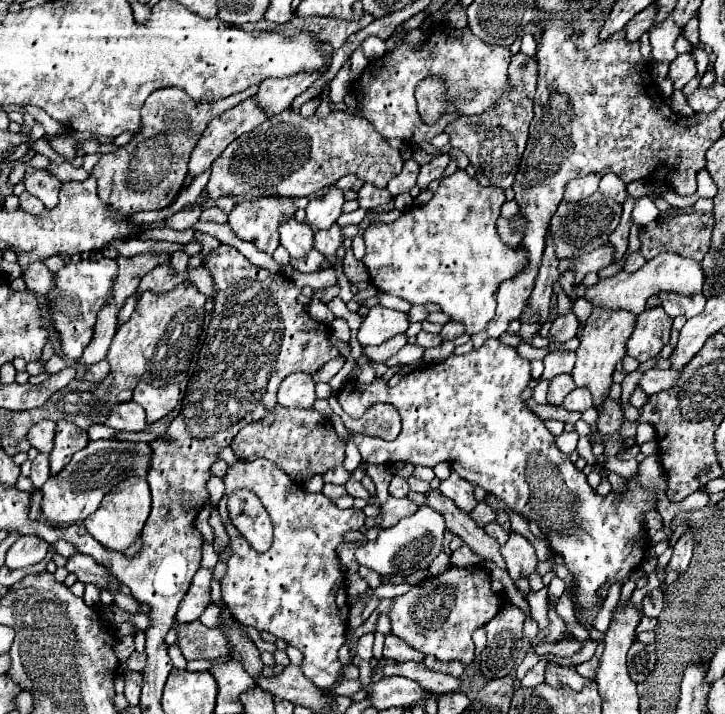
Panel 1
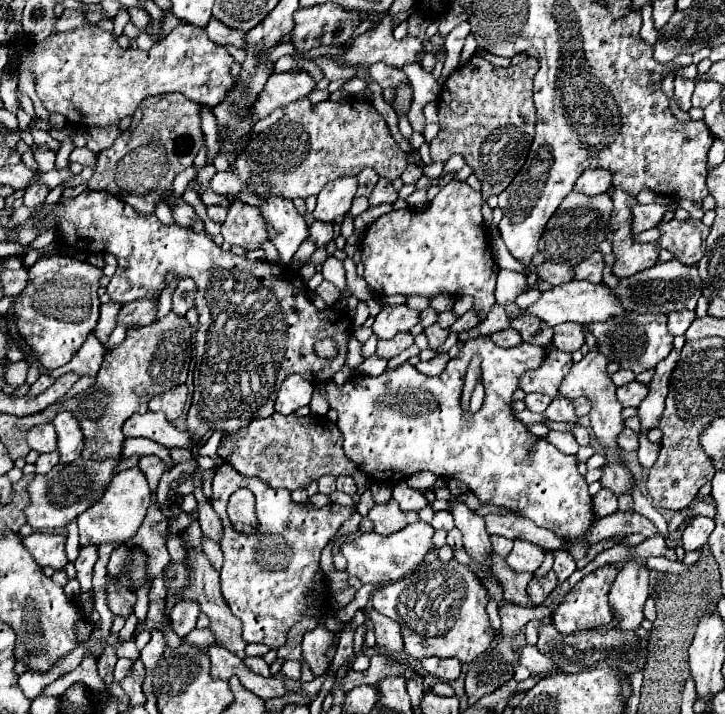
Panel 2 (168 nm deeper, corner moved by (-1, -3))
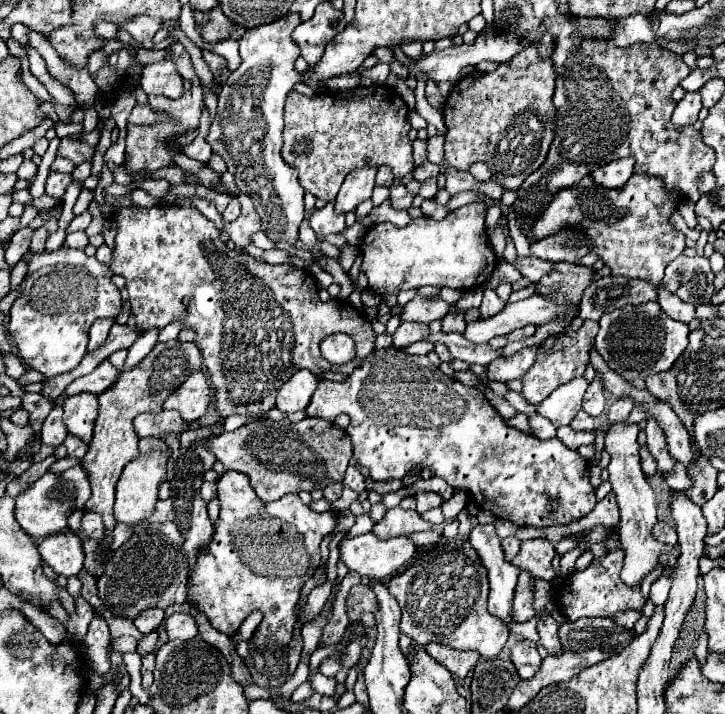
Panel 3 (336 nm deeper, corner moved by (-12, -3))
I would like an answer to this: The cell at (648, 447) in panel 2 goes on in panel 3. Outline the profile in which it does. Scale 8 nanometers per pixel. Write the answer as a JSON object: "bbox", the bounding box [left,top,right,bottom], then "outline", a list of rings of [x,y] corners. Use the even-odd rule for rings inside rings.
{"bbox":[664,462,692,490],"outline":[[[676,462],[676,470],[672,470],[672,474],[668,474],[668,478],[664,478],[666,484],[672,488],[672,490],[686,490],[692,486],[684,466],[680,466],[680,462]]]}

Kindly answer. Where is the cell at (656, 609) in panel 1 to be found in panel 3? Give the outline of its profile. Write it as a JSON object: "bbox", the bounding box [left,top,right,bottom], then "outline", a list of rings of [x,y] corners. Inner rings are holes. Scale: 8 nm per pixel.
{"bbox":[614,610,642,630],"outline":[[[636,610],[636,612],[622,612],[620,616],[616,614],[616,616],[614,616],[614,620],[616,620],[620,626],[624,626],[624,628],[632,630],[632,626],[640,620],[640,616],[642,616],[642,612],[640,612],[640,610]]]}

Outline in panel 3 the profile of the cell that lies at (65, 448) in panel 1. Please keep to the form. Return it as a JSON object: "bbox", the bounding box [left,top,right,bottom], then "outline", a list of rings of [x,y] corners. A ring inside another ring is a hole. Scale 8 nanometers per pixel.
{"bbox":[64,394,98,444],"outline":[[[76,394],[64,398],[64,424],[68,432],[90,444],[94,432],[94,420],[98,416],[98,396],[96,394]]]}

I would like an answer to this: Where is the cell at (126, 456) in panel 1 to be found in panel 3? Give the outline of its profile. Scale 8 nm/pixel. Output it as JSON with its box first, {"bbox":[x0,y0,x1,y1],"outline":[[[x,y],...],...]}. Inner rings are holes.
{"bbox":[16,464,90,538],"outline":[[[76,464],[64,470],[62,474],[46,472],[40,480],[30,484],[26,492],[16,496],[16,518],[32,538],[44,538],[50,534],[64,532],[68,528],[68,516],[74,510],[84,510],[88,498],[90,498],[90,480],[84,466]]]}

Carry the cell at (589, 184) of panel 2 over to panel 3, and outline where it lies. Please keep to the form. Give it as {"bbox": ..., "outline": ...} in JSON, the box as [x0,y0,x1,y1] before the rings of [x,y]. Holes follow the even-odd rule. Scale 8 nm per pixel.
{"bbox":[592,158,634,188],"outline":[[[620,158],[616,162],[610,162],[592,170],[594,182],[598,182],[600,186],[608,186],[608,188],[624,186],[632,174],[634,174],[632,158]]]}

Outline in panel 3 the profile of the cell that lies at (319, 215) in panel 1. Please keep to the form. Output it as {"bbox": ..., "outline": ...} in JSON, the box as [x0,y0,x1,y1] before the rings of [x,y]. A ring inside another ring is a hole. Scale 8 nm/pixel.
{"bbox":[334,168,376,214],"outline":[[[376,168],[352,170],[346,176],[340,192],[336,194],[336,200],[334,200],[336,214],[352,212],[352,210],[356,210],[356,206],[360,202],[368,200],[374,190],[374,176],[376,176]]]}

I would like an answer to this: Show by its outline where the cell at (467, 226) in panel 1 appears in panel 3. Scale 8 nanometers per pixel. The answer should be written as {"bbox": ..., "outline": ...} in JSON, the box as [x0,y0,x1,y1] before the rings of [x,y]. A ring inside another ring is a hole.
{"bbox":[360,202,498,296],"outline":[[[472,202],[452,210],[444,220],[420,216],[412,218],[404,228],[390,222],[372,226],[360,244],[362,272],[368,276],[368,288],[384,296],[420,286],[448,286],[456,290],[482,286],[498,264],[498,258],[488,244],[484,222],[486,206],[482,202]]]}

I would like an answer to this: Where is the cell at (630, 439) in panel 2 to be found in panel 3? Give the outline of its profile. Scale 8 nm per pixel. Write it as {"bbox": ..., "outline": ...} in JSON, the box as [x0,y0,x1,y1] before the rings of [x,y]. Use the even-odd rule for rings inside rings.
{"bbox":[640,444,657,477],"outline":[[[644,444],[640,448],[640,458],[642,458],[642,470],[646,477],[650,477],[657,472],[656,460],[652,460],[652,454],[648,454],[648,446]]]}

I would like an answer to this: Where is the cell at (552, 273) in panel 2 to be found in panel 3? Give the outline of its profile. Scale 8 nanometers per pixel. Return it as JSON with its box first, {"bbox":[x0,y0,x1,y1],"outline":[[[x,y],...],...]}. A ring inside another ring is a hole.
{"bbox":[516,256,554,282],"outline":[[[530,256],[530,258],[518,258],[516,262],[516,268],[522,272],[524,278],[528,278],[530,282],[538,282],[544,274],[548,274],[548,270],[552,270],[554,262],[544,262],[536,256]]]}

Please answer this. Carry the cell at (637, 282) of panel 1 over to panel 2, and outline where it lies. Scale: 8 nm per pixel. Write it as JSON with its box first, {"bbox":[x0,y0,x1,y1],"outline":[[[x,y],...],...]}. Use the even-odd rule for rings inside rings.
{"bbox":[521,280,625,328],"outline":[[[573,280],[543,292],[541,298],[533,306],[521,310],[521,314],[535,316],[535,318],[539,318],[541,322],[545,322],[551,328],[557,326],[557,324],[563,324],[563,322],[579,322],[579,324],[585,324],[585,322],[605,322],[609,316],[617,316],[617,314],[623,314],[623,312],[625,310],[621,308],[619,300],[613,294],[609,294],[609,288],[605,284],[573,282]]]}

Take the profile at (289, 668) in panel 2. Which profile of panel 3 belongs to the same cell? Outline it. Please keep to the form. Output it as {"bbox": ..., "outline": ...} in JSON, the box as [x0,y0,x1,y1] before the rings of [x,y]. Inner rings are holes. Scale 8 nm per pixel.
{"bbox":[308,670,336,694],"outline":[[[318,670],[310,672],[308,682],[310,682],[310,684],[312,684],[312,688],[314,688],[316,692],[320,692],[320,694],[334,694],[336,680],[334,680],[334,678],[326,678],[326,676],[322,676]]]}

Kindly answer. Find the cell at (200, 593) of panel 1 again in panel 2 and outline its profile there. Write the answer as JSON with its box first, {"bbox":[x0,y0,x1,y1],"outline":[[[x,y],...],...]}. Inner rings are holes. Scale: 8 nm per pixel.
{"bbox":[169,602,201,638],"outline":[[[179,602],[179,604],[175,604],[171,608],[171,614],[169,614],[171,628],[177,632],[179,638],[187,636],[195,628],[195,622],[197,622],[199,612],[201,610],[197,610],[197,604],[195,602]]]}

